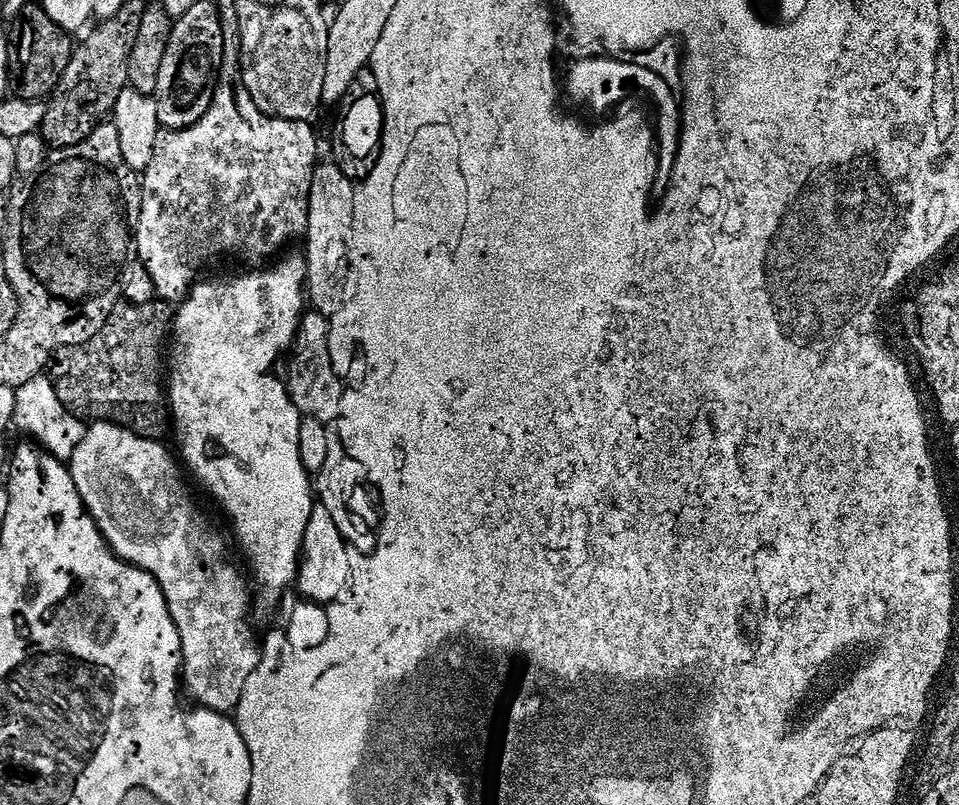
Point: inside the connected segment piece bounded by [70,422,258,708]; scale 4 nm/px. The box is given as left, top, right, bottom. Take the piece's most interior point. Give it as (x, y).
(134, 492)

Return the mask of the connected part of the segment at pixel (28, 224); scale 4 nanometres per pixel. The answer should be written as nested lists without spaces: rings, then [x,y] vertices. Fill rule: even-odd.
[[[115,122],[101,123],[85,141],[53,151],[40,171],[25,175],[11,193],[8,210],[8,227],[24,240],[24,256],[32,260],[36,275],[51,279],[57,286],[74,286],[86,302],[119,281],[116,270],[123,264],[123,249],[134,243],[134,228],[128,219],[139,217],[142,199],[142,180],[122,154],[118,126]],[[68,260],[76,260],[76,268],[68,268]]]

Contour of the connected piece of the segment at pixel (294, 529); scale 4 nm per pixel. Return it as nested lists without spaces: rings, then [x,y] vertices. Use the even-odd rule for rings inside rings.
[[[303,255],[287,256],[280,258],[285,260],[277,259],[268,266],[273,268],[265,272],[244,272],[229,280],[216,280],[213,284],[200,282],[193,287],[174,312],[170,383],[166,388],[174,432],[180,435],[179,455],[182,460],[184,455],[187,471],[192,471],[197,482],[214,499],[220,500],[225,514],[232,519],[240,548],[256,575],[254,596],[264,595],[265,606],[277,609],[281,607],[284,591],[297,583],[302,555],[299,547],[310,534],[308,523],[311,525],[314,520],[314,484],[308,481],[308,472],[304,469],[296,412],[284,400],[280,384],[268,376],[276,352],[293,347],[301,317],[306,312],[308,261]]]

